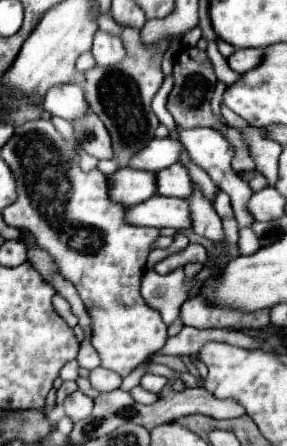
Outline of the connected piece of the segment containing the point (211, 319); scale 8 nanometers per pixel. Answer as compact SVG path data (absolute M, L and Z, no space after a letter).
M198 294L190 300L186 300L180 308L182 320L186 326L196 328L228 328L228 330L260 330L268 324L268 310L258 310L254 314L228 310L228 308L216 308L204 302L204 298Z

